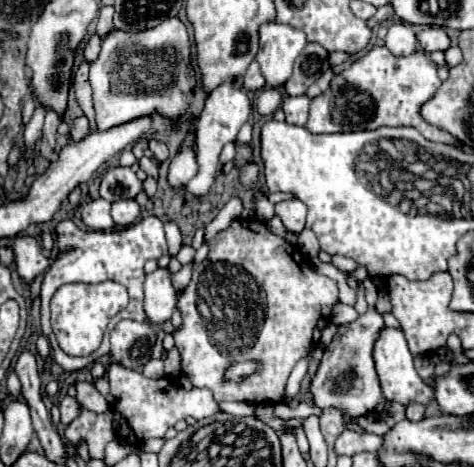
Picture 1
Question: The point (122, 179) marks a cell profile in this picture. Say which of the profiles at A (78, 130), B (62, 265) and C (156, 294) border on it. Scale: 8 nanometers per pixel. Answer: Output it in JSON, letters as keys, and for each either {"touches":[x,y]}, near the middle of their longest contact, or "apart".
{"A":"apart","B":"apart","C":"apart"}

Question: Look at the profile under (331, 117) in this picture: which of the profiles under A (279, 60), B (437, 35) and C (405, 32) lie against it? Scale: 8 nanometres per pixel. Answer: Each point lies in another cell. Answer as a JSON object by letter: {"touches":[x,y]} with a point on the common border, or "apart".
{"A":"apart","B":{"touches":[424,51]},"C":{"touches":[395,54]}}

